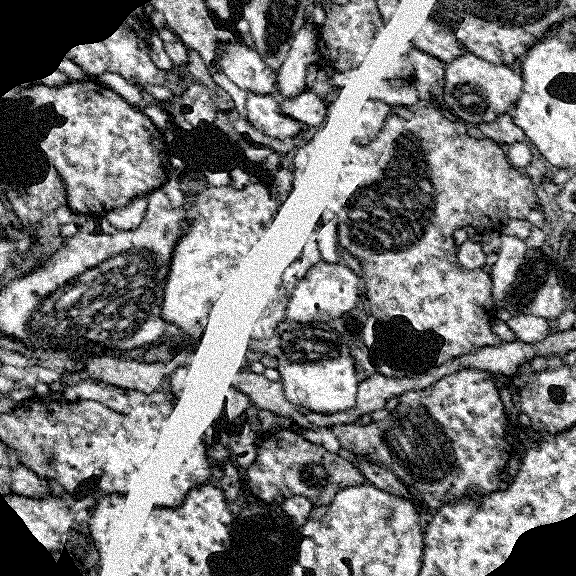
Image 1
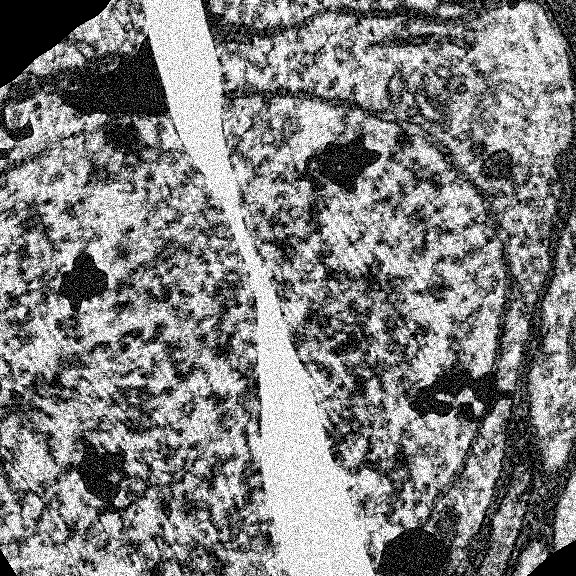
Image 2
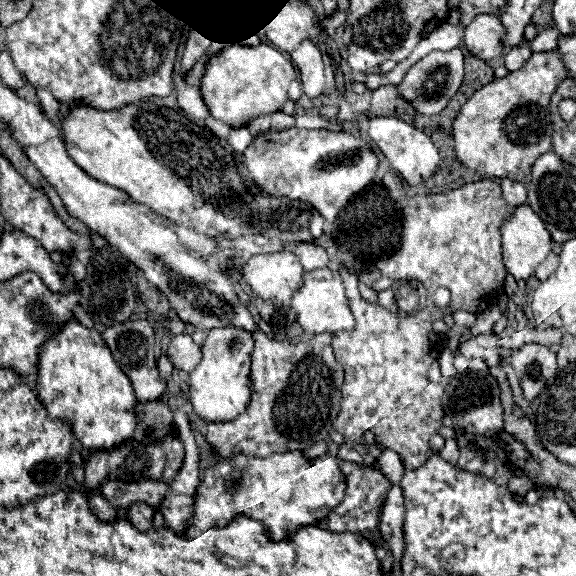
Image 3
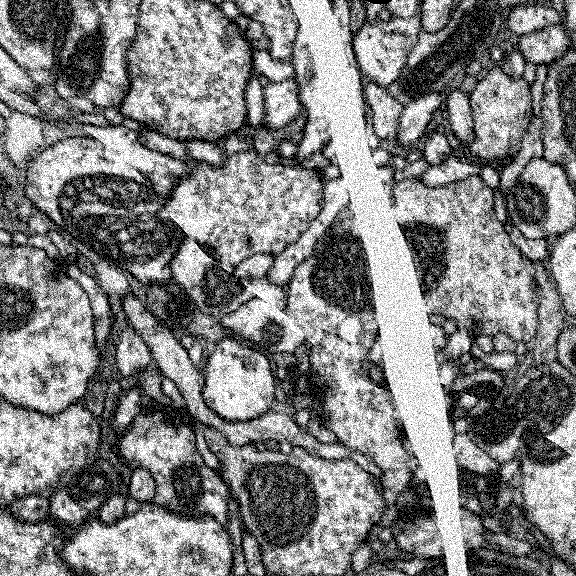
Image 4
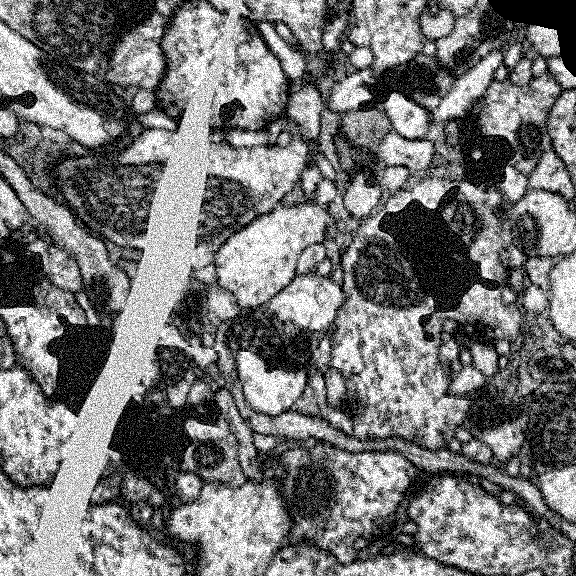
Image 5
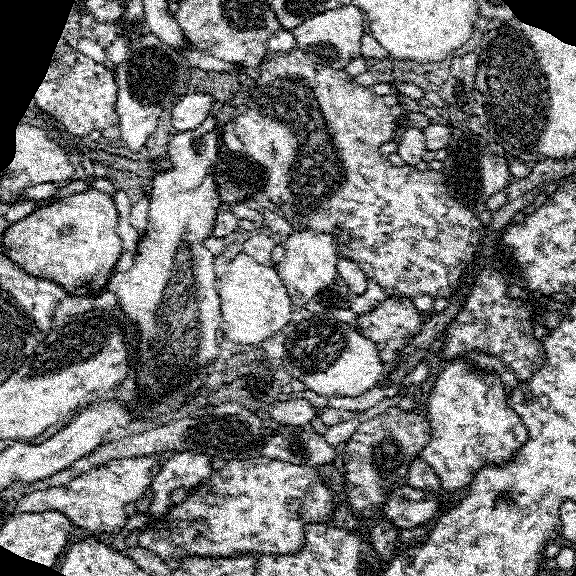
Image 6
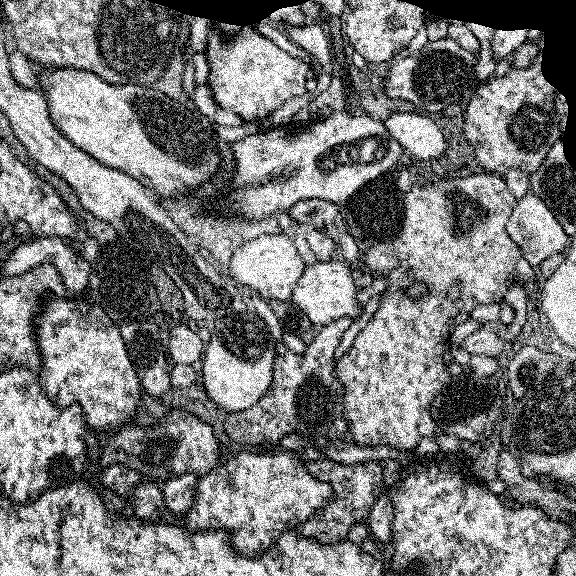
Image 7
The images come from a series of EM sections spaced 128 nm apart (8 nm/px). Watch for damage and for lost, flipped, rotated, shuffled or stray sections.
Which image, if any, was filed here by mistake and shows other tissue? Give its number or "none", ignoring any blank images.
2

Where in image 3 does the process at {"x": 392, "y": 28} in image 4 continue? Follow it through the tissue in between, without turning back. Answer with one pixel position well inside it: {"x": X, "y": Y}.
{"x": 411, "y": 153}

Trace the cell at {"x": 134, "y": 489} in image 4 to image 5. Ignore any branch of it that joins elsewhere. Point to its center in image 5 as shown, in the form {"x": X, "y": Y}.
{"x": 188, "y": 487}

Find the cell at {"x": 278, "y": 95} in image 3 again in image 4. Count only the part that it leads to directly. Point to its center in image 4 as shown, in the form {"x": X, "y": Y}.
{"x": 189, "y": 67}

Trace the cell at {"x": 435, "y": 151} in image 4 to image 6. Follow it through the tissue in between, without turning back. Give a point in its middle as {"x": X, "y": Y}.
{"x": 176, "y": 306}

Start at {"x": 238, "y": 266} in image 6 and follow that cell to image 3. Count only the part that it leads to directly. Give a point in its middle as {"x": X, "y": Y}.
{"x": 273, "y": 278}

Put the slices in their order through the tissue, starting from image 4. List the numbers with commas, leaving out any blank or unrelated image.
4, 1, 5, 6, 7, 3

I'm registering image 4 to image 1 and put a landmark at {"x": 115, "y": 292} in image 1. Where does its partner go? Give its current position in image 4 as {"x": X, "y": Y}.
{"x": 158, "y": 216}

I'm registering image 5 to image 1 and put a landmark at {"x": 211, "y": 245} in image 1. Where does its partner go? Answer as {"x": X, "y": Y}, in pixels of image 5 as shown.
{"x": 275, "y": 223}

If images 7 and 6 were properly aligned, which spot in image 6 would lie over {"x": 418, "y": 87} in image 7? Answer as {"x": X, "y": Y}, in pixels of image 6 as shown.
{"x": 157, "y": 88}

